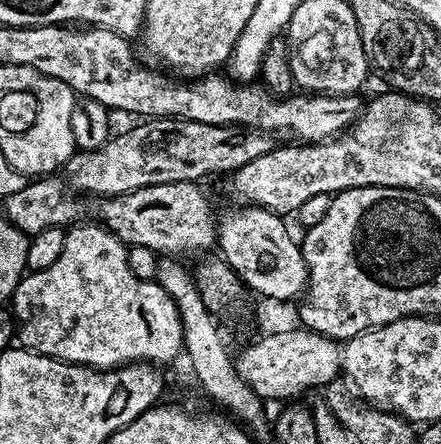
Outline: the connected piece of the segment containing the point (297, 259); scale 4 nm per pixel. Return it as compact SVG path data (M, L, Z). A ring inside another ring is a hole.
M241 205L240 210L228 210L218 218L218 250L224 261L228 262L236 275L244 281L245 287L258 294L261 299L273 297L274 300L292 302L305 293L308 285L308 269L301 243L292 239L283 217L273 210L263 210L261 206Z

